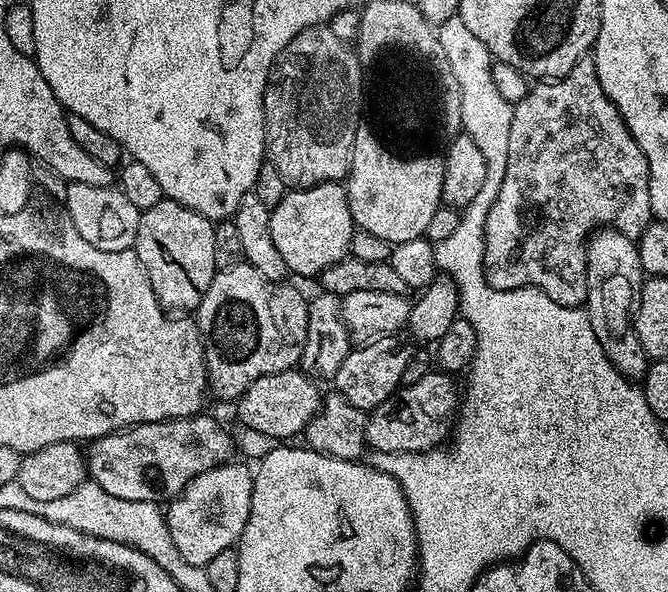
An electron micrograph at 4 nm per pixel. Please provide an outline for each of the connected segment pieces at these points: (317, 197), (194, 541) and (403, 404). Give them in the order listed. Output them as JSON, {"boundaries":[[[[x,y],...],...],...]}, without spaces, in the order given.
{"boundaries":[[[[333,182],[331,184],[315,184],[309,188],[297,188],[290,190],[282,198],[282,202],[278,202],[278,206],[272,209],[272,217],[270,218],[270,235],[274,238],[274,246],[278,246],[279,252],[282,254],[282,259],[285,260],[289,273],[300,276],[312,276],[312,278],[319,277],[322,270],[326,270],[330,266],[334,266],[340,260],[345,259],[349,255],[352,246],[352,234],[354,225],[352,222],[352,215],[350,214],[350,206],[348,205],[348,189],[343,183]]],[[[221,466],[194,478],[166,508],[170,538],[174,538],[178,554],[199,568],[239,541],[250,514],[253,473],[232,467]]],[[[431,370],[424,378],[414,382],[413,385],[401,386],[396,392],[386,398],[376,408],[367,413],[366,438],[367,447],[372,452],[428,452],[431,448],[441,447],[449,439],[454,427],[458,405],[462,399],[451,375],[439,370]]]]}

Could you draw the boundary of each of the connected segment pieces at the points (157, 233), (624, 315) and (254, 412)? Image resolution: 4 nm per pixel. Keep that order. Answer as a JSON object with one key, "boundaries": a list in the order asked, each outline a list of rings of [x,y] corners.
{"boundaries":[[[[160,198],[157,204],[150,205],[148,209],[145,207],[141,211],[134,251],[150,278],[154,294],[165,310],[176,314],[192,314],[200,307],[204,292],[210,290],[210,282],[218,271],[214,262],[215,233],[213,221],[167,198]]],[[[615,228],[597,231],[589,239],[586,311],[590,326],[594,326],[594,334],[598,334],[602,350],[606,350],[606,358],[610,358],[617,370],[633,382],[643,381],[650,363],[647,354],[642,350],[642,342],[638,342],[634,323],[636,297],[645,279],[644,271],[640,269],[635,240],[626,238]]],[[[304,370],[266,374],[240,395],[240,420],[250,431],[257,432],[257,437],[260,438],[272,436],[277,442],[284,442],[287,441],[284,440],[287,436],[299,437],[320,408],[322,391],[320,392],[319,386],[321,387]]]]}

